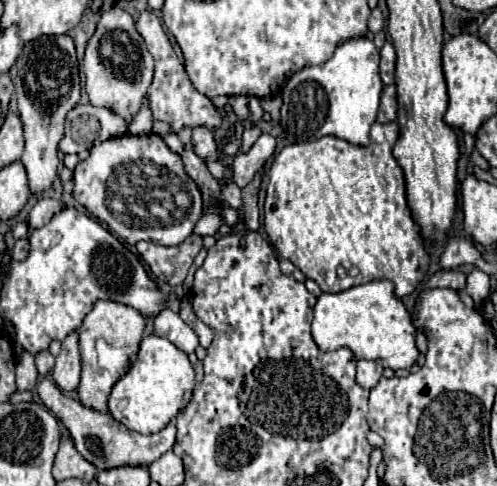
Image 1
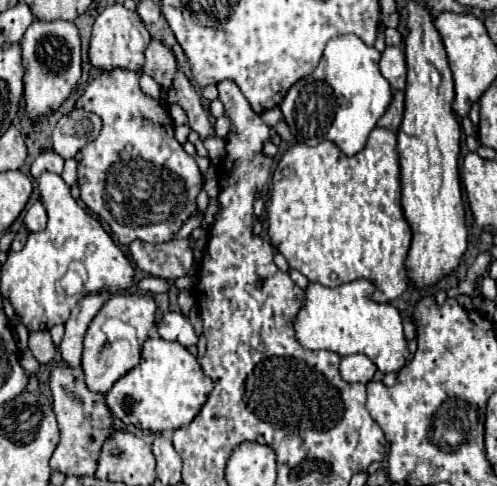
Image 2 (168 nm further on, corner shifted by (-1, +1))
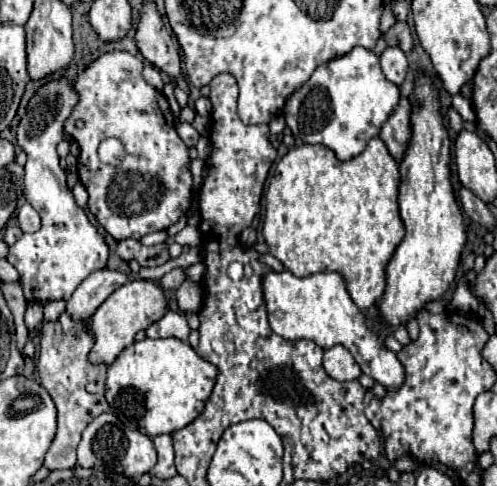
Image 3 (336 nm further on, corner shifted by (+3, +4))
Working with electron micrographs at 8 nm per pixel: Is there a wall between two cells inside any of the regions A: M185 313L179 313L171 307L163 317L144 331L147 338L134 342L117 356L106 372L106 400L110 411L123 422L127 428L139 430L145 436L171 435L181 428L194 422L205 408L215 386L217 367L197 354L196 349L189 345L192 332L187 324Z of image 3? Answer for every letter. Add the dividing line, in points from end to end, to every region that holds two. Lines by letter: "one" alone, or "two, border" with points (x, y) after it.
A: two, border (147, 338), (172, 336), (187, 341)

